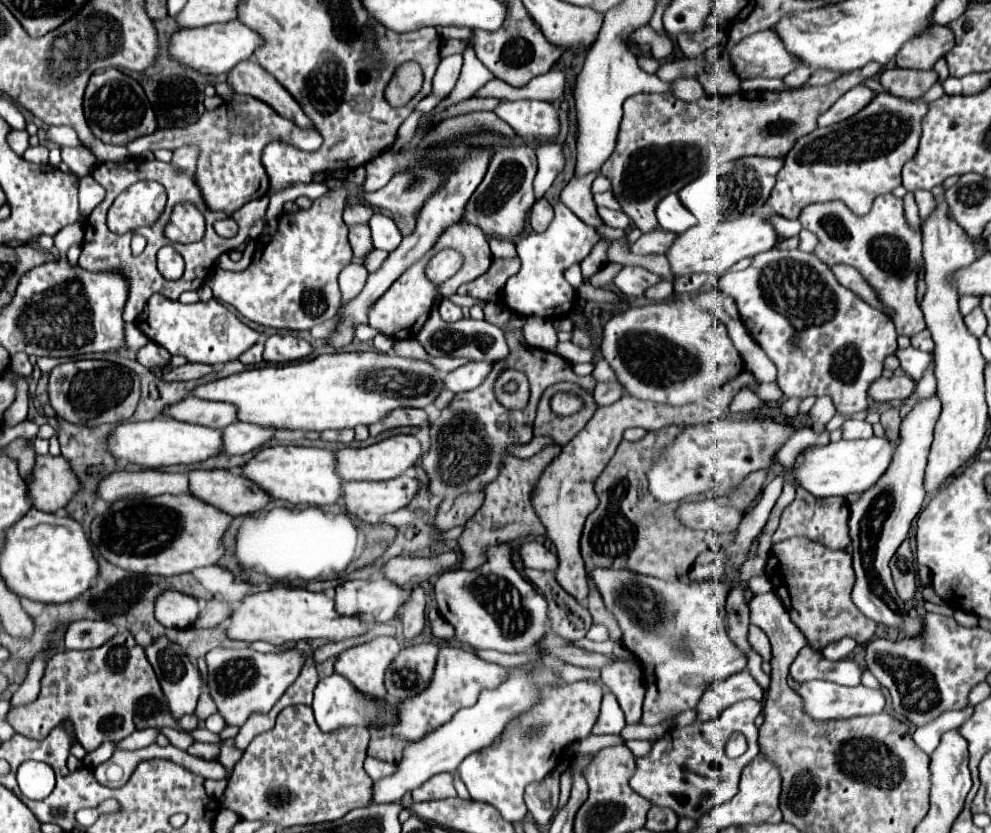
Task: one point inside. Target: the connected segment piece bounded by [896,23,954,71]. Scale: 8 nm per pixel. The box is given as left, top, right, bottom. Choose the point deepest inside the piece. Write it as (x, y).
(921, 54)

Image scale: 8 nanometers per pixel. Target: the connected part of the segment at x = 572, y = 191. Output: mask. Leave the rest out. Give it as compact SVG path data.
M588 175L588 177L580 177L580 179L572 179L564 189L562 189L562 195L560 195L560 201L572 209L572 213L576 213L586 225L592 225L592 227L598 227L598 225L604 225L600 215L596 213L596 203L592 199L592 193L590 193L590 183L596 175Z

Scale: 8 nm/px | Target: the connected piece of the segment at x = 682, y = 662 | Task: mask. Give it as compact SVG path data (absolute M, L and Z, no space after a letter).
M594 569L592 581L600 589L608 611L616 615L622 629L622 643L630 649L642 663L646 677L646 699L642 723L656 725L666 717L676 717L680 711L692 709L708 685L714 681L724 681L746 669L748 657L728 635L728 611L726 611L726 581L700 581L700 583L664 583L654 577L640 577L628 571L614 569Z

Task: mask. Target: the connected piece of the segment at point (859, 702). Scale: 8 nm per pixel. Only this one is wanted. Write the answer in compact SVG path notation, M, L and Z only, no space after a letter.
M808 681L796 691L804 699L806 713L816 721L876 715L886 705L882 691L864 685L842 687L828 681Z

